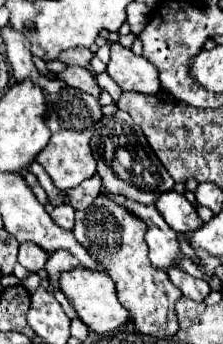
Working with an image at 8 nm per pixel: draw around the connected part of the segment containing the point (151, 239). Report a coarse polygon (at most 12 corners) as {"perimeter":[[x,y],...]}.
{"perimeter":[[101,188],[115,204],[147,224],[151,264],[171,268],[179,252],[175,230],[155,206]]}

